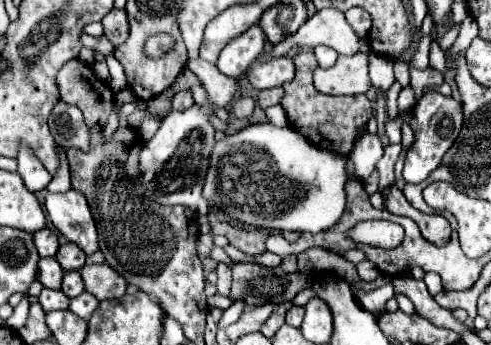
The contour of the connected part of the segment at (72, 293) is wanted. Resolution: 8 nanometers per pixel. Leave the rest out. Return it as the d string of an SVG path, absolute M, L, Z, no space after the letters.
M67 271L63 275L63 285L61 285L61 291L67 295L67 297L77 297L85 291L85 283L79 275L79 271Z

